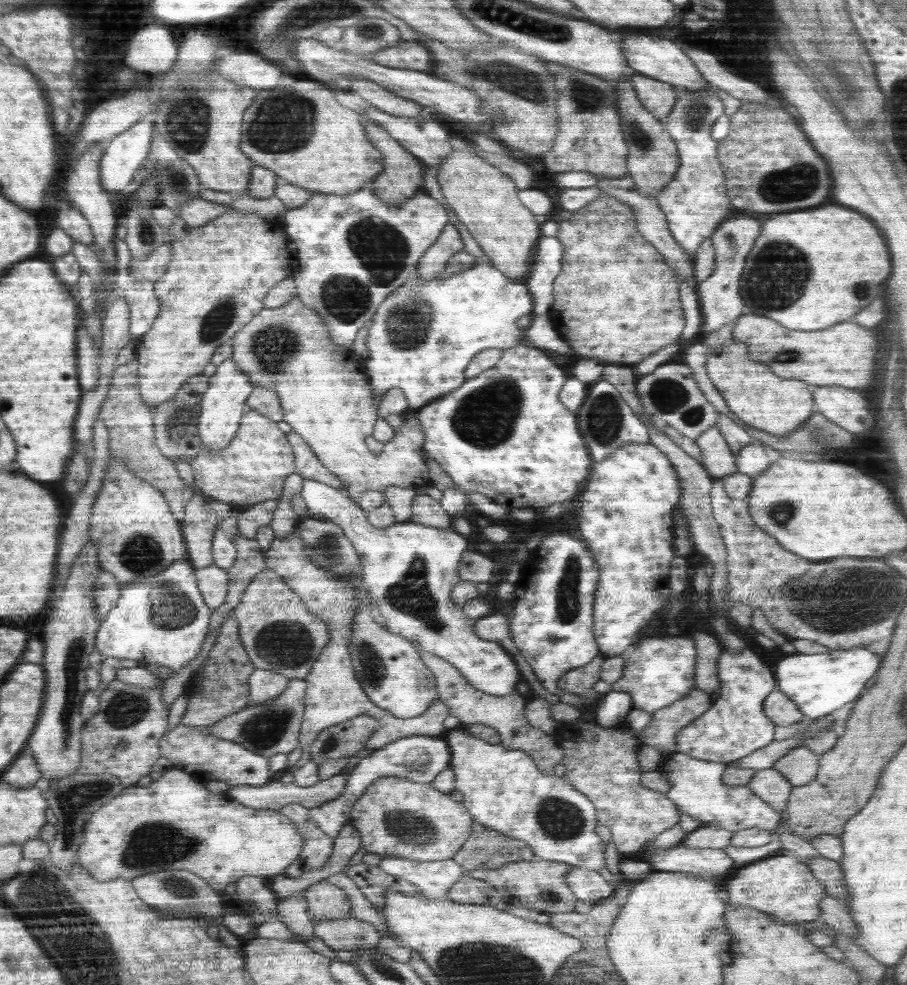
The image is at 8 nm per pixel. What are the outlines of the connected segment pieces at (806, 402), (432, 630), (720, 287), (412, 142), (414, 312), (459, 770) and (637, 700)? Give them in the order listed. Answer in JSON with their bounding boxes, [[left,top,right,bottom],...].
[[707,340,813,437],[300,479,518,697],[696,216,762,342],[366,106,455,167],[365,238,576,412],[443,726,606,871],[613,636,696,714]]

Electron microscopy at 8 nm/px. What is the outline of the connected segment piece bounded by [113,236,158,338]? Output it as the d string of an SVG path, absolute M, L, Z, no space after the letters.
M116 236L113 238L116 251L117 265L114 266L114 282L123 291L122 296L128 302L128 312L130 312L130 335L140 338L145 335L152 322L158 316L158 300L154 296L154 282L150 280L134 280L129 275L129 262L131 261L131 252L125 240Z

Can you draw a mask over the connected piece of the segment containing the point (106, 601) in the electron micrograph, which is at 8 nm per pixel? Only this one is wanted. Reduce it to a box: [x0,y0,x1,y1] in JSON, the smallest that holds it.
[93,569,122,621]

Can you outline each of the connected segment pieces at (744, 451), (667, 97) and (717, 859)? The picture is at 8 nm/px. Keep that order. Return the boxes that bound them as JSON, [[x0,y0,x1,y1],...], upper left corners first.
[[734,441,780,477],[630,72,678,120],[638,842,739,880]]

